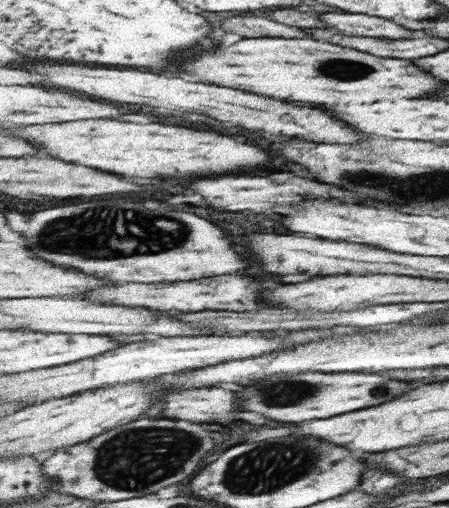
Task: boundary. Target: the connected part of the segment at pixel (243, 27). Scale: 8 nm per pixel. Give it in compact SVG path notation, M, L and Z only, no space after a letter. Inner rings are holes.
M239 16L239 18L227 18L225 22L225 30L237 32L245 38L311 38L307 36L305 30L301 28L293 28L289 24L281 24L275 20L267 20L261 16Z

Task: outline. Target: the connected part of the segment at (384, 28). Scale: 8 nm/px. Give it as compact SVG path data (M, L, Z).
M323 14L323 20L327 26L337 28L339 33L345 36L371 36L371 38L393 38L393 40L409 40L413 38L413 30L399 26L391 20L377 18L377 16L367 16L367 14Z

